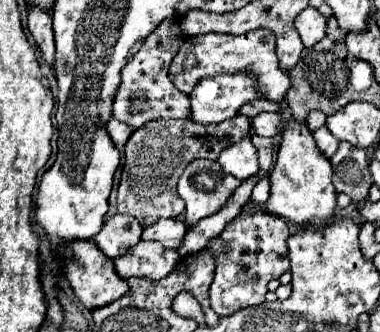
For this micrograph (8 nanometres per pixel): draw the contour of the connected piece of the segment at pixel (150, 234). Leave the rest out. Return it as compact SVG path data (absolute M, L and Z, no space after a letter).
M166 218L166 220L158 220L152 226L146 226L142 232L142 240L158 240L158 242L162 242L162 246L178 250L184 242L186 230L188 228L182 220Z

